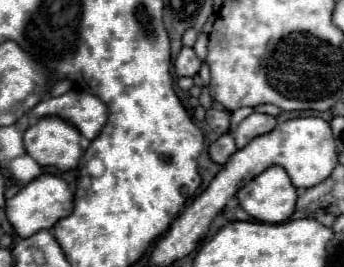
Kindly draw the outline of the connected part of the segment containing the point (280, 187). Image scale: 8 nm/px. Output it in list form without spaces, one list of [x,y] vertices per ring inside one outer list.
[[[269,167],[247,181],[235,195],[239,205],[257,221],[283,223],[295,211],[297,193],[283,167]]]

